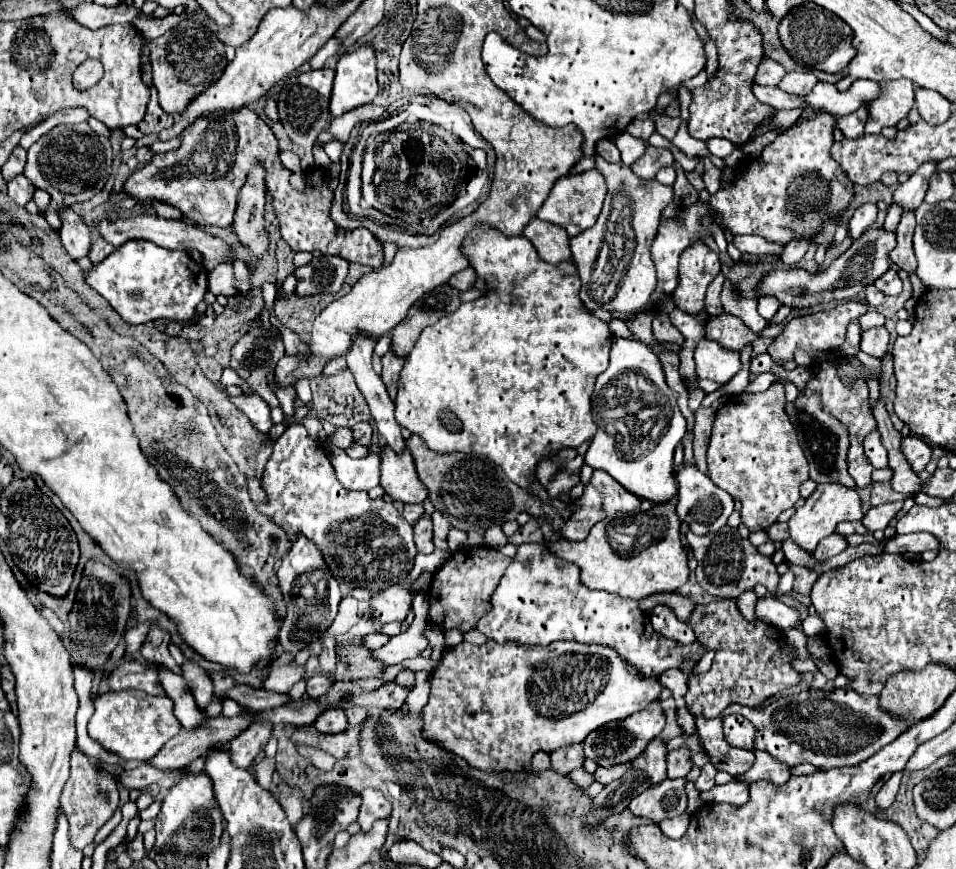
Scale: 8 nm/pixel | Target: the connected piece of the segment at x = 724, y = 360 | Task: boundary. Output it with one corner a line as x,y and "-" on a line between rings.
702,338
694,348
694,362
698,378
714,380
718,384
728,382
740,370
740,354
720,346
718,342

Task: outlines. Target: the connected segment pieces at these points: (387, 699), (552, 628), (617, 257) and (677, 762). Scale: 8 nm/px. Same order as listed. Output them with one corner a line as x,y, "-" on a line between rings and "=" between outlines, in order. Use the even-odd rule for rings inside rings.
396,680
380,686
378,690
364,692
362,696
352,696
354,706
384,706
384,708
400,708
410,694
410,688
400,686
=
546,542
518,546
518,552
516,552
512,564
508,566
496,592
492,594
492,610
482,620
478,620
476,628
482,634
486,634
490,640
496,640
496,642
516,640
518,644
548,646
554,640
576,640
582,644
606,644
606,646
616,648
618,654
628,664
634,664
640,670
640,674
644,674
644,676
660,676
668,668
680,668
684,658
698,656
698,652
700,652
698,642
694,642
690,646
678,646
674,640
668,640
662,634
658,634
652,628
648,616
638,608
638,602
618,598
618,596
602,592
602,590
586,588
580,582
580,568
562,558
554,558
554,554
550,554
550,550
546,550
=
598,152
594,154
594,162
596,170
606,178
608,196
598,222
570,240
572,258
582,280
580,300
590,310
636,312
648,304
656,288
656,270
650,260
650,246
660,224
660,214
672,202
674,190
658,180
644,182
632,174
626,164
610,164
=
676,748
668,756
668,778
686,778
692,770
692,758
688,748

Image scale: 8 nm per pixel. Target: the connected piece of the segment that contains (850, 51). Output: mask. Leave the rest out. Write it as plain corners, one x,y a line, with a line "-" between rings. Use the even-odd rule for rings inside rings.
804,2
802,6
790,10
782,20
780,20
780,40
784,44
784,48
790,52
790,56
812,70
822,70
822,72
830,72
830,74
838,74
842,72
850,60
856,56
856,50
852,48
852,30
850,26
834,16
832,12
824,10
818,4
812,2

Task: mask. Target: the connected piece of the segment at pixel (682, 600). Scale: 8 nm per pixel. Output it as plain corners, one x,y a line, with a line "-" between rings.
654,594
654,596
650,596
650,598
644,598
644,600
640,600
640,608
644,608
644,610
648,610
648,608
652,608
652,606
656,606
656,604
666,604
666,606
670,606
674,612
676,612
676,616
680,618
680,620
688,620
688,616
690,616
690,612
694,610
694,602
690,600
690,598
686,598
686,596
680,596
680,594

